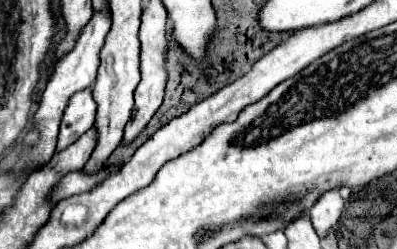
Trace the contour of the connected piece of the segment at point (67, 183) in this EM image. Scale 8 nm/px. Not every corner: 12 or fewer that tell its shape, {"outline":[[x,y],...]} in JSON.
{"outline":[[114,169],[102,175],[70,173],[58,185],[54,201],[88,191]]}

